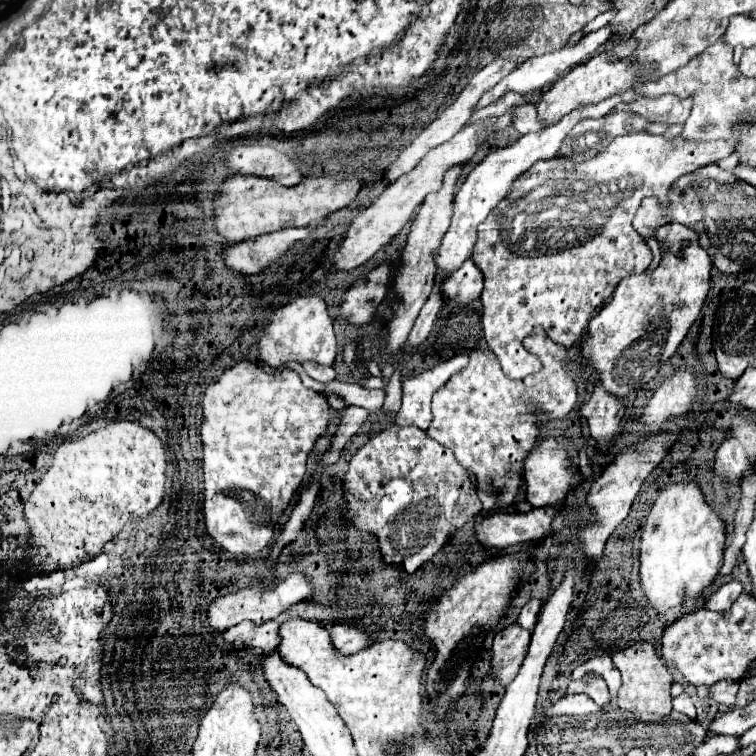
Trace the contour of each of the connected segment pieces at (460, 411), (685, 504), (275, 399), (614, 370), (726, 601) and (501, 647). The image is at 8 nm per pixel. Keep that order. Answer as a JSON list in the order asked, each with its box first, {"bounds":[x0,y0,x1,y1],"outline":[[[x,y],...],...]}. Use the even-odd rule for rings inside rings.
[{"bounds":[426,327,576,506],"outline":[[[541,327],[534,329],[533,333],[526,337],[523,341],[524,347],[532,354],[540,354],[542,362],[542,370],[524,378],[524,380],[512,380],[508,378],[500,364],[498,358],[494,356],[492,350],[474,350],[470,354],[470,362],[466,368],[462,368],[462,372],[454,374],[442,388],[438,388],[438,392],[434,392],[432,398],[432,414],[434,420],[430,424],[430,428],[426,430],[426,434],[430,438],[434,438],[436,442],[440,442],[442,446],[450,448],[456,456],[456,460],[470,468],[476,478],[478,478],[478,486],[488,492],[494,494],[498,498],[498,506],[510,506],[514,502],[514,496],[518,492],[522,474],[524,474],[524,460],[530,454],[530,448],[534,448],[534,444],[538,442],[538,424],[540,418],[544,420],[560,420],[564,418],[576,404],[576,382],[572,378],[572,374],[564,368],[568,362],[568,352],[559,352],[559,345],[541,334]]]},{"bounds":[640,482,726,610],"outline":[[[698,482],[668,484],[656,498],[644,524],[640,546],[642,588],[656,610],[682,610],[686,600],[708,588],[722,562],[726,548],[724,522],[708,504]]]},{"bounds":[202,362,330,556],"outline":[[[238,362],[228,368],[218,382],[206,388],[202,410],[204,532],[232,556],[254,556],[272,542],[278,518],[290,504],[298,484],[302,484],[302,474],[306,474],[306,460],[314,448],[314,440],[322,436],[328,426],[330,406],[322,394],[306,388],[294,370],[282,370],[278,376],[272,376],[252,362]],[[240,490],[252,492],[254,498],[240,498]]]},{"bounds":[580,224,712,398],"outline":[[[666,224],[658,228],[656,236],[668,246],[668,254],[658,268],[652,274],[624,278],[612,300],[590,320],[586,336],[580,342],[582,360],[596,370],[604,390],[616,398],[640,390],[676,354],[680,342],[698,318],[710,288],[712,262],[706,250],[698,246],[696,232],[682,224]],[[684,240],[690,240],[690,246],[684,250],[684,258],[678,258],[676,252]]]},{"bounds":[706,580,742,612],"outline":[[[732,580],[732,582],[726,582],[722,584],[716,592],[712,592],[706,600],[706,608],[708,610],[716,610],[716,612],[722,612],[722,610],[730,610],[730,606],[734,604],[734,600],[742,594],[742,584]]]},{"bounds":[490,624,530,686],"outline":[[[510,624],[508,628],[504,628],[494,636],[490,676],[500,686],[508,686],[510,680],[514,680],[526,656],[528,644],[530,644],[530,632],[522,630],[518,624]]]}]

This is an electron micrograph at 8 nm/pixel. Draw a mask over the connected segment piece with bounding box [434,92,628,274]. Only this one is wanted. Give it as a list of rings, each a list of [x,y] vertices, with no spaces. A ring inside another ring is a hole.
[[[626,92],[616,94],[612,98],[606,98],[598,104],[588,104],[582,106],[574,112],[570,112],[568,116],[564,116],[558,124],[532,132],[532,134],[524,134],[520,140],[516,140],[514,144],[506,146],[506,148],[496,148],[494,152],[490,152],[478,166],[472,168],[472,172],[468,174],[468,178],[464,180],[460,192],[454,198],[454,216],[452,216],[452,224],[448,228],[448,232],[442,238],[442,246],[438,248],[438,254],[434,254],[434,264],[438,268],[438,272],[442,274],[452,274],[456,272],[470,256],[472,256],[472,248],[478,240],[476,228],[482,220],[486,220],[486,216],[502,202],[502,196],[506,196],[508,188],[512,186],[512,182],[526,172],[530,166],[534,166],[538,160],[550,160],[556,156],[562,140],[568,136],[568,132],[574,128],[574,124],[578,124],[584,118],[602,118],[606,114],[612,112],[612,108],[620,102],[626,100]]]

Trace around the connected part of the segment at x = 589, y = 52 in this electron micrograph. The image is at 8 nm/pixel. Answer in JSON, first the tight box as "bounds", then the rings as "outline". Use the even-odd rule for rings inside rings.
{"bounds":[478,26,610,108],"outline":[[[604,26],[604,28],[600,28],[600,30],[596,30],[596,32],[586,34],[586,36],[584,36],[578,44],[574,44],[574,46],[566,46],[566,48],[562,48],[562,50],[556,50],[556,52],[550,52],[550,54],[544,54],[544,56],[536,56],[536,58],[524,60],[522,64],[518,64],[518,68],[514,68],[514,72],[510,72],[510,74],[508,74],[506,78],[502,78],[494,88],[490,88],[490,90],[486,90],[486,92],[482,94],[482,100],[478,102],[478,108],[484,108],[484,106],[490,106],[490,104],[498,102],[498,98],[502,98],[506,92],[526,94],[526,92],[542,90],[542,88],[550,86],[550,84],[554,84],[554,80],[558,80],[558,76],[562,76],[562,74],[566,74],[570,68],[582,64],[582,60],[588,60],[590,56],[594,56],[594,54],[600,50],[600,46],[604,46],[606,40],[610,38],[608,34],[610,34],[610,30]]]}

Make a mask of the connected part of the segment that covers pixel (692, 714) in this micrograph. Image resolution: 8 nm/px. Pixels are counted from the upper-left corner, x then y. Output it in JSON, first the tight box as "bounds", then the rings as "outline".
{"bounds":[674,692,696,720],"outline":[[[686,692],[674,698],[674,710],[686,714],[690,720],[696,718],[696,708],[694,708],[694,704],[692,704],[692,700],[690,700],[690,696]]]}

